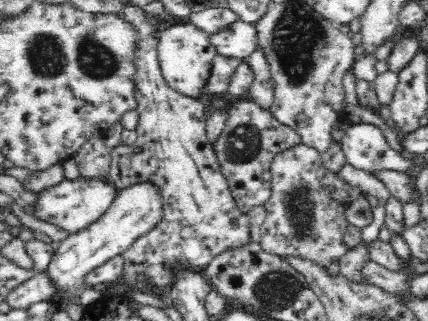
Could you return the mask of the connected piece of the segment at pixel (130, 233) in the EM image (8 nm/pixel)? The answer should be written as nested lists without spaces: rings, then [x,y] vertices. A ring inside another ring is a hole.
[[[139,181],[119,190],[111,207],[95,222],[84,230],[70,236],[55,246],[54,256],[48,274],[61,288],[56,298],[73,301],[83,292],[85,273],[103,265],[105,261],[121,256],[139,238],[143,238],[164,220],[164,195],[158,183]]]

